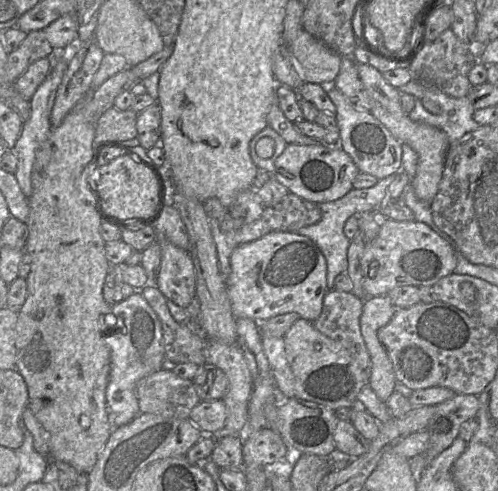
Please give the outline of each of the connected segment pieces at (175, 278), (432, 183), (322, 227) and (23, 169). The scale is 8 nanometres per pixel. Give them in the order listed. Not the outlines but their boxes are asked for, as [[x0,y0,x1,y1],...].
[[154,239,196,309],[358,63,450,204],[296,175,395,292],[13,63,66,197]]

